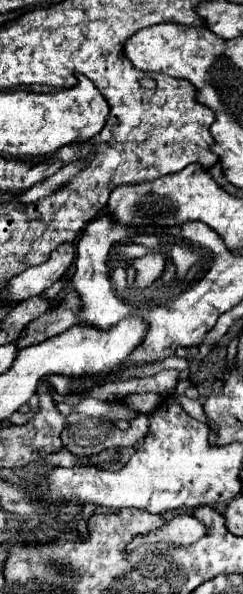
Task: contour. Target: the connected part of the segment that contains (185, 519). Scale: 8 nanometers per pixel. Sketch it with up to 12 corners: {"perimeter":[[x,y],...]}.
{"perimeter":[[176,515],[148,535],[132,537],[126,553],[148,543],[186,547],[208,533],[194,515]]}

